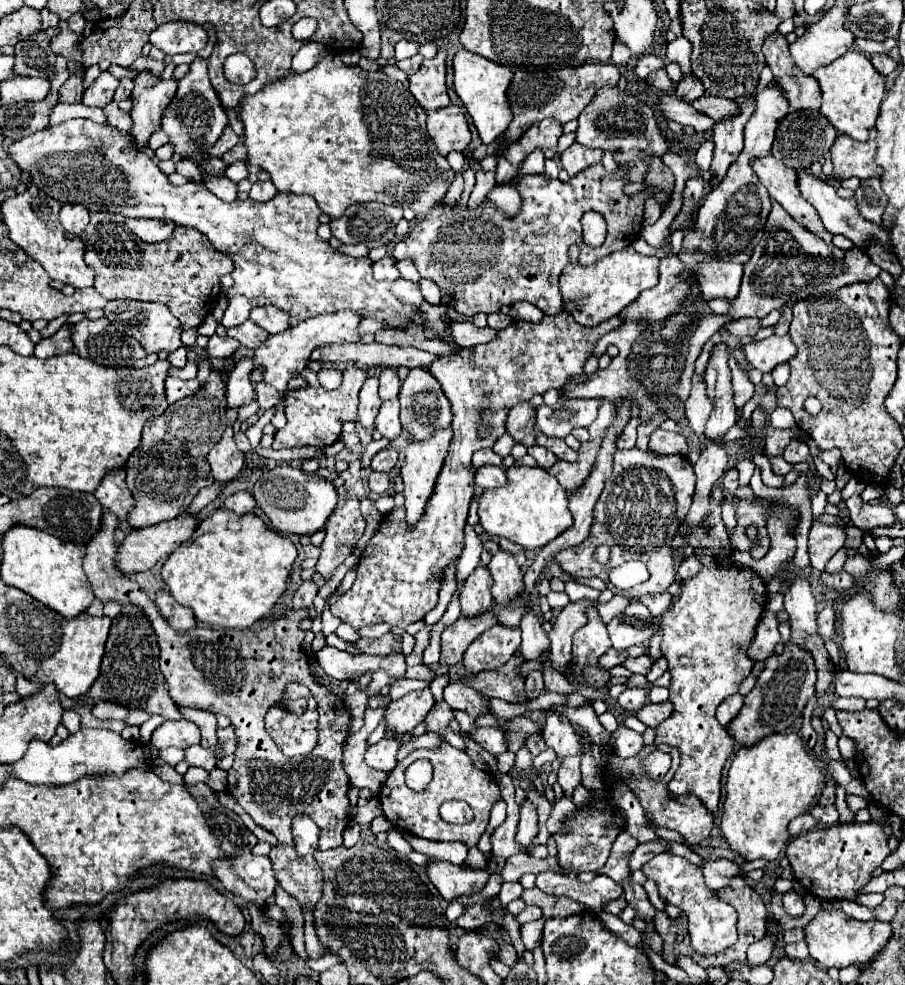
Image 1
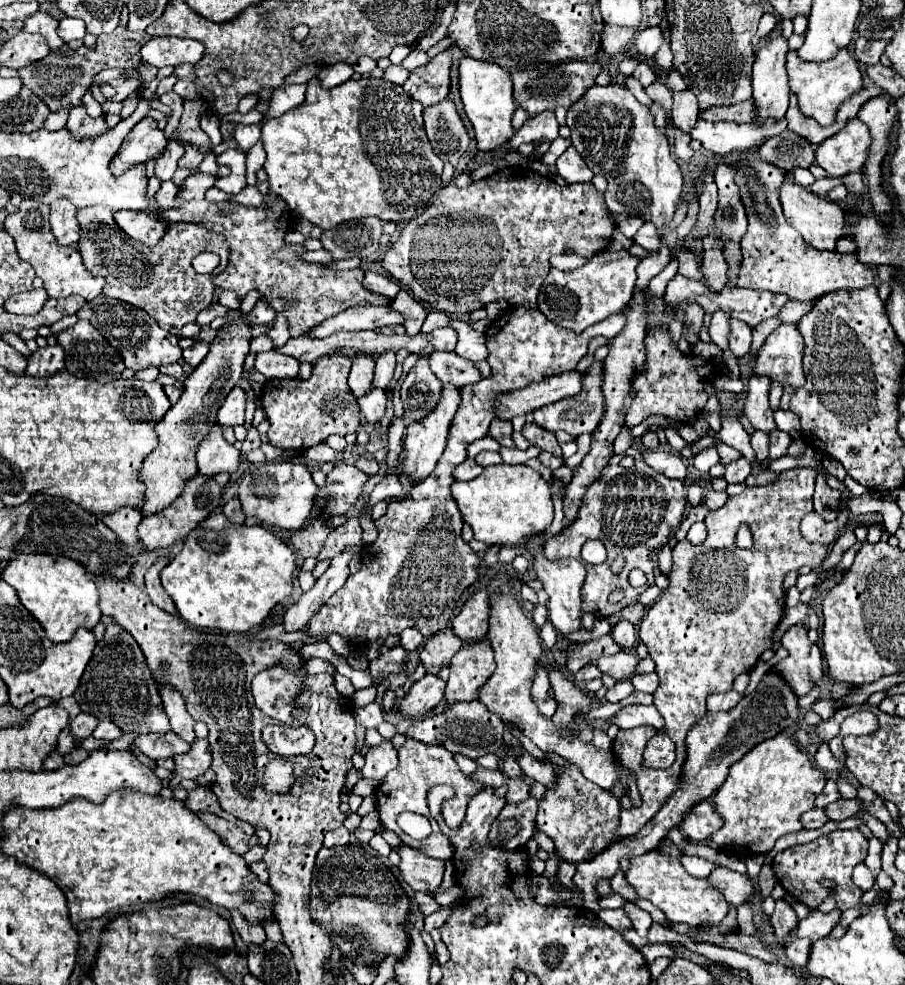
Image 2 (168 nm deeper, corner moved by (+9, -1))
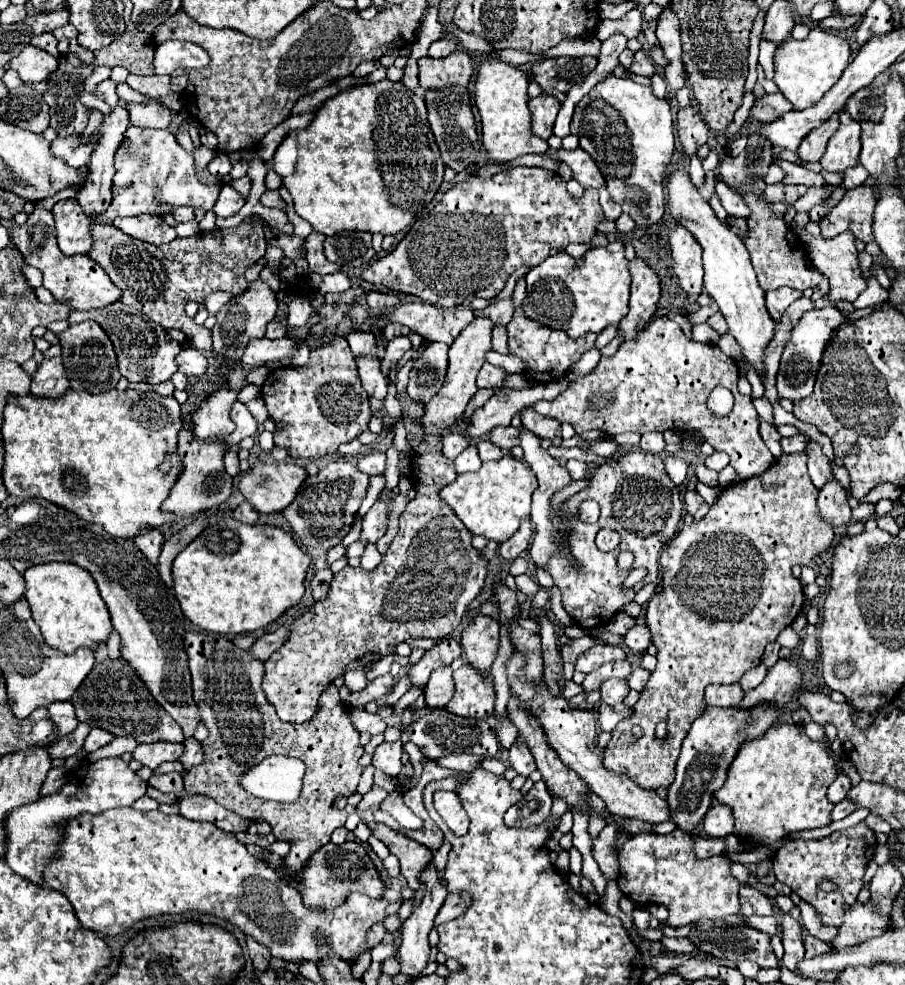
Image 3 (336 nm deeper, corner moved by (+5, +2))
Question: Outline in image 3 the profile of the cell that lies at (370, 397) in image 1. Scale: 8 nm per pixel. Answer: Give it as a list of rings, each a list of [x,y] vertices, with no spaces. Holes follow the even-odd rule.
[[[355,330],[355,332],[351,332],[347,336],[347,342],[351,346],[353,356],[371,356],[371,358],[377,358],[377,354],[379,354],[375,334],[371,334],[371,332]]]

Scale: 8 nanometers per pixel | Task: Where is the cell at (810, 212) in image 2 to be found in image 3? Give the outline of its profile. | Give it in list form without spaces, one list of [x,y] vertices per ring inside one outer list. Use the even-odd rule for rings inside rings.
[[[797,230],[801,242],[805,244],[805,252],[809,256],[809,260],[813,262],[813,266],[823,272],[831,284],[831,294],[829,294],[829,302],[837,302],[837,300],[855,300],[857,294],[861,290],[865,290],[865,280],[861,276],[859,270],[859,260],[857,260],[857,248],[855,248],[855,236],[853,232],[843,232],[839,236],[833,238],[825,238],[825,236],[813,236],[807,230]]]

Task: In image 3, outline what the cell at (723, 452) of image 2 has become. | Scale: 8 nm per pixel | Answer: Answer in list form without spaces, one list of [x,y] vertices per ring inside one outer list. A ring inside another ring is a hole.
[[[661,316],[661,318],[655,318],[641,332],[641,336],[637,340],[633,340],[633,344],[621,344],[613,356],[601,358],[601,362],[597,364],[597,368],[591,374],[571,382],[567,392],[563,392],[561,396],[557,396],[551,402],[541,400],[533,408],[547,418],[555,418],[559,422],[571,424],[577,434],[583,434],[589,430],[599,430],[607,436],[615,436],[615,434],[623,434],[623,432],[641,432],[643,434],[649,430],[659,430],[659,432],[699,430],[715,450],[725,452],[731,458],[731,466],[737,470],[737,476],[745,480],[745,478],[763,474],[769,468],[769,464],[773,462],[773,454],[767,450],[767,446],[759,434],[759,416],[751,402],[751,396],[739,394],[737,380],[739,380],[737,362],[733,358],[725,356],[719,350],[719,346],[687,340],[677,322],[669,320],[667,316]],[[715,386],[725,386],[735,396],[733,412],[729,412],[723,418],[715,416],[707,408],[707,396],[711,394],[711,390]]]

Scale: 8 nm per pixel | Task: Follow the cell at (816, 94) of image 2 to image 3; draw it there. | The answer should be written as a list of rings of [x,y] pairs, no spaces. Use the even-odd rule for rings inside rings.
[[[813,28],[805,40],[787,40],[781,48],[775,50],[775,78],[781,94],[793,104],[795,110],[805,110],[817,104],[825,92],[837,82],[837,76],[847,68],[851,58],[851,48],[845,38],[839,38],[831,32]]]

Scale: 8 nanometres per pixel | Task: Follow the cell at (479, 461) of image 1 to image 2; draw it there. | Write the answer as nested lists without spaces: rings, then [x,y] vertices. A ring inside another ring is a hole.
[[[481,451],[477,457],[477,463],[481,467],[487,467],[487,465],[495,465],[495,463],[501,463],[501,455],[497,451]]]

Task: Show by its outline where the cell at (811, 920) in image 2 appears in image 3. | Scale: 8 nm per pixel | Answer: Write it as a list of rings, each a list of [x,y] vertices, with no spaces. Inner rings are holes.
[[[853,904],[845,910],[845,922],[831,943],[836,950],[857,946],[869,938],[881,936],[887,928],[887,920],[881,920],[869,904]]]

